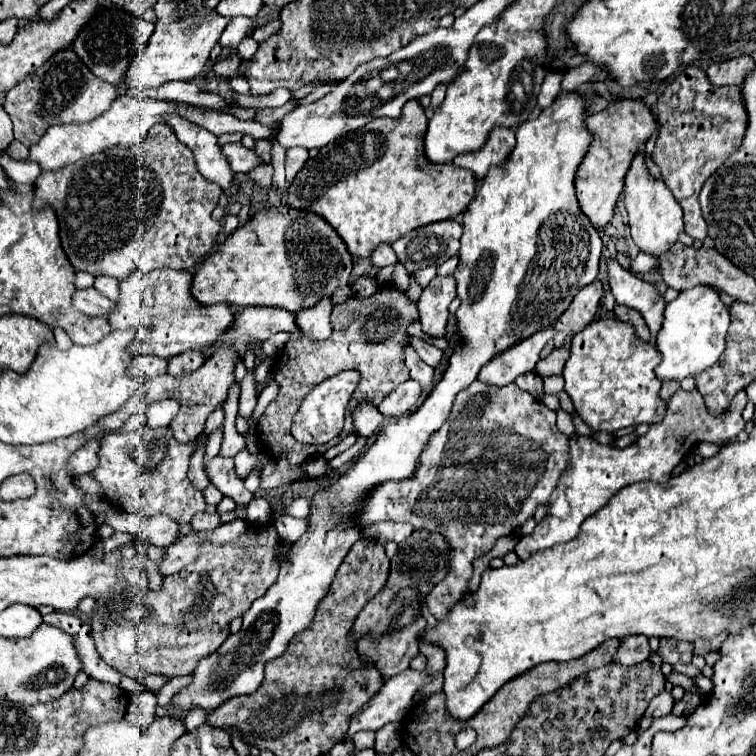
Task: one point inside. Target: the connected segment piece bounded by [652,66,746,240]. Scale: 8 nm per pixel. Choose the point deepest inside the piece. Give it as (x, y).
(701, 125)

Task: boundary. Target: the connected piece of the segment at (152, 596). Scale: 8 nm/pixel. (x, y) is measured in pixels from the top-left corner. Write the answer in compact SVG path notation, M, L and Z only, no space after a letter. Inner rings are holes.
M272 498L270 508L270 526L246 530L236 542L222 546L204 540L202 554L192 566L188 564L178 574L166 576L158 592L132 596L130 590L124 590L106 604L96 604L88 622L102 660L134 680L144 680L150 674L164 676L166 680L192 674L196 660L212 654L212 650L228 638L230 620L240 618L244 610L276 582L280 566L276 562L278 534L272 524L286 514L286 504L284 500ZM190 570L200 574L192 574ZM132 598L136 598L134 604Z

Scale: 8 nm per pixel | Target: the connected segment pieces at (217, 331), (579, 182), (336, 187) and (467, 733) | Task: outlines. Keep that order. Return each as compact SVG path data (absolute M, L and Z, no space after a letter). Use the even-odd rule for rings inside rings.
M174 268L152 270L148 274L134 272L128 278L120 280L120 296L116 300L116 308L108 314L108 322L112 330L126 328L150 328L150 336L146 340L134 340L128 350L132 354L156 354L162 358L172 358L186 350L202 350L210 348L214 340L232 324L234 312L228 304L216 306L200 306L192 294L192 274Z
M616 100L610 102L606 110L588 116L584 124L594 138L574 178L576 196L580 202L580 210L588 216L592 226L602 228L612 220L612 212L622 194L624 176L630 168L632 158L636 156L640 146L652 136L652 132L658 130L658 122L652 110L646 108L642 100Z
M408 102L400 118L376 118L360 130L354 130L352 134L346 134L344 138L320 148L320 152L310 158L290 182L286 204L290 208L322 216L344 240L354 258L368 258L378 244L392 244L414 228L456 218L472 202L478 184L472 172L464 168L458 168L450 162L444 166L432 166L424 158L426 124L428 118L424 108L418 102Z
M464 728L462 732L456 734L456 748L468 748L468 746L472 746L474 740L476 740L474 730L472 728Z

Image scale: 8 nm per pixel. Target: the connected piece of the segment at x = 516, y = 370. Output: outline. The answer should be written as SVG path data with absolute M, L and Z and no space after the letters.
M548 326L548 330L542 330L540 334L534 334L528 338L528 342L522 342L520 346L512 346L508 354L500 354L500 358L492 358L484 370L480 370L478 380L492 386L506 386L514 382L520 374L526 374L534 370L536 362L540 360L540 350L546 346L548 340L552 340L554 326Z

